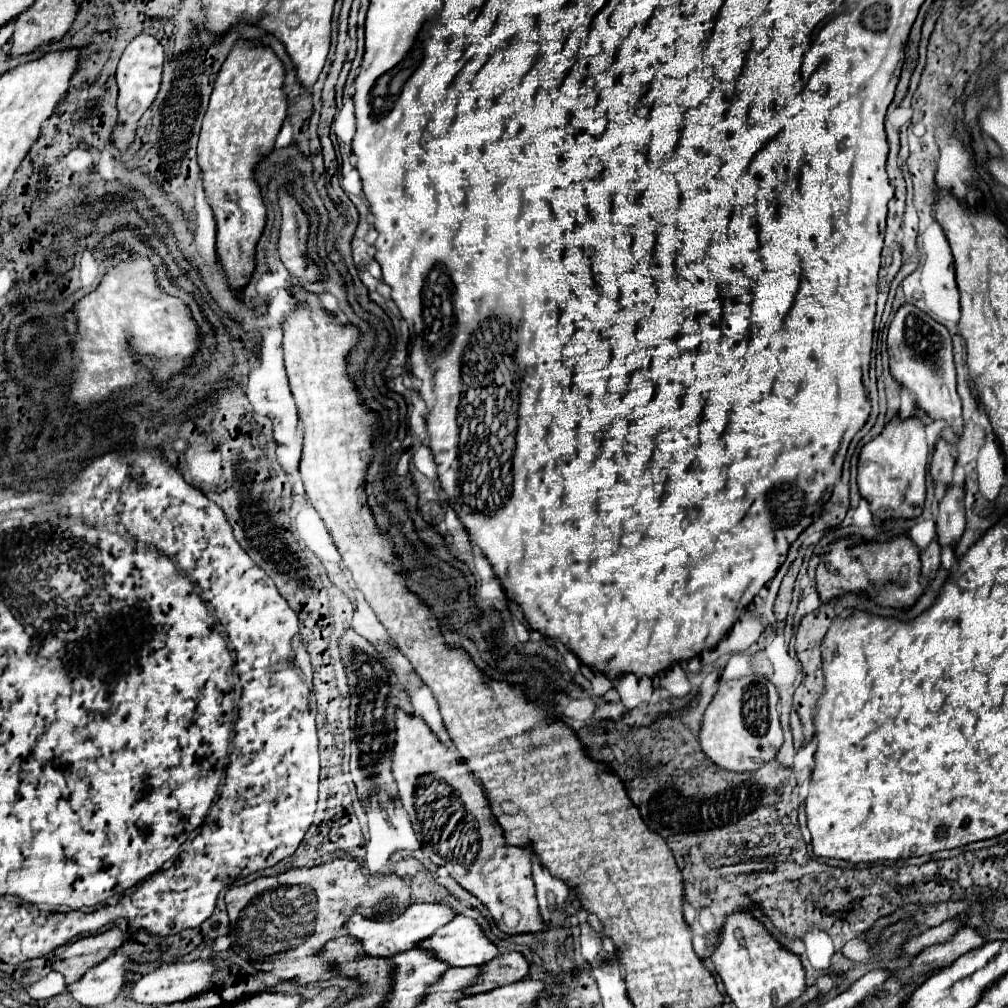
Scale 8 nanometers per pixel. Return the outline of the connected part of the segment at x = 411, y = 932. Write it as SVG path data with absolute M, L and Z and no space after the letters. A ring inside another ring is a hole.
M411 904L399 918L395 918L391 922L369 920L369 918L365 918L361 914L353 914L345 922L345 930L347 930L347 936L349 938L353 938L355 942L359 942L363 946L363 952L367 956L387 958L387 956L393 956L397 952L403 952L403 950L413 948L423 936L433 934L437 928L445 926L453 918L455 918L453 910L449 906L445 906L445 904Z

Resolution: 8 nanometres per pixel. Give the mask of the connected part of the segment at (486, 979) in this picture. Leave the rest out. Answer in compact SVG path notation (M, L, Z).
M503 952L497 958L481 964L481 978L471 986L473 990L499 988L519 982L527 976L529 964L519 952Z

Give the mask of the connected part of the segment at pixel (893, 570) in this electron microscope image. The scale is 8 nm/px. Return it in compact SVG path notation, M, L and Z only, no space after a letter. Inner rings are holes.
M895 538L891 542L867 542L855 544L849 540L839 540L831 546L831 552L821 558L817 568L817 594L821 602L831 602L843 594L867 594L875 604L883 608L907 610L921 596L923 588L919 584L921 560L917 546L907 538Z

